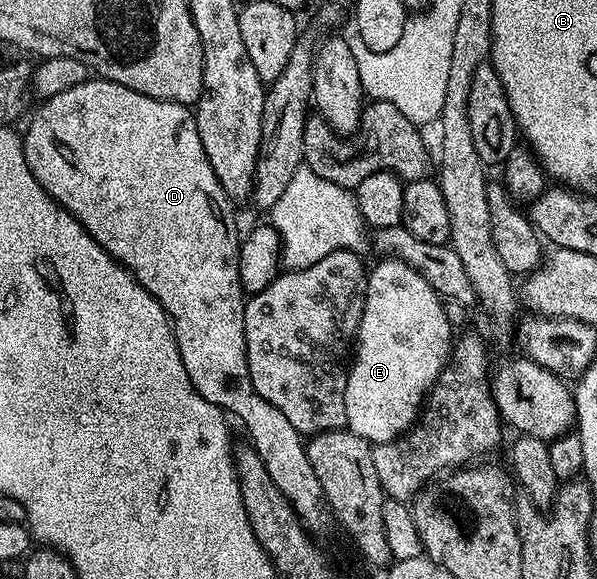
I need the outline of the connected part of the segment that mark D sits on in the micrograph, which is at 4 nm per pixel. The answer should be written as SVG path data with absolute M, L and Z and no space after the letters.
M90 77L84 79L79 85L71 85L71 89L63 89L63 93L55 93L55 97L44 100L41 108L33 115L29 128L23 131L23 142L25 144L25 160L35 173L35 181L43 185L43 189L50 195L58 205L71 212L90 235L112 259L116 259L121 266L129 270L135 278L141 282L141 287L147 289L159 301L161 308L169 314L169 321L173 324L173 332L179 345L179 353L183 357L183 369L187 369L187 377L191 377L191 385L195 385L197 392L207 401L211 401L216 407L224 409L234 420L241 419L245 431L249 434L252 450L263 461L271 481L295 509L295 513L301 519L305 530L314 537L325 535L329 531L329 519L331 523L331 512L325 501L325 494L315 477L315 469L311 469L311 461L305 452L306 440L300 431L271 405L271 401L263 401L259 393L255 393L255 385L251 385L249 366L247 365L247 353L245 352L245 301L246 296L239 277L239 253L242 236L237 235L237 219L233 216L234 204L229 195L219 185L219 177L215 177L215 169L211 169L211 161L207 161L207 153L203 153L203 141L199 141L199 129L194 112L186 104L163 101L155 97L147 97L143 93L135 93L123 85L111 82L110 79Z

